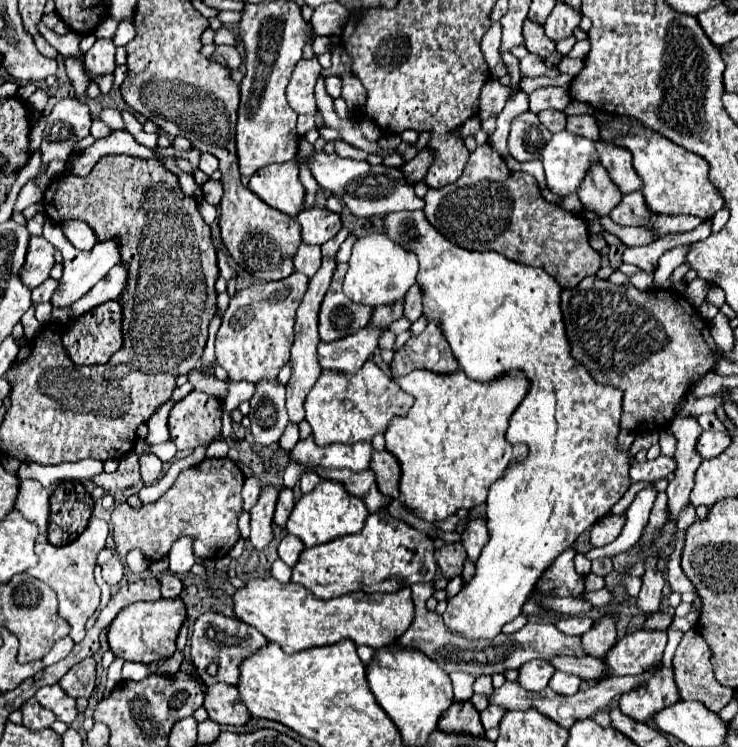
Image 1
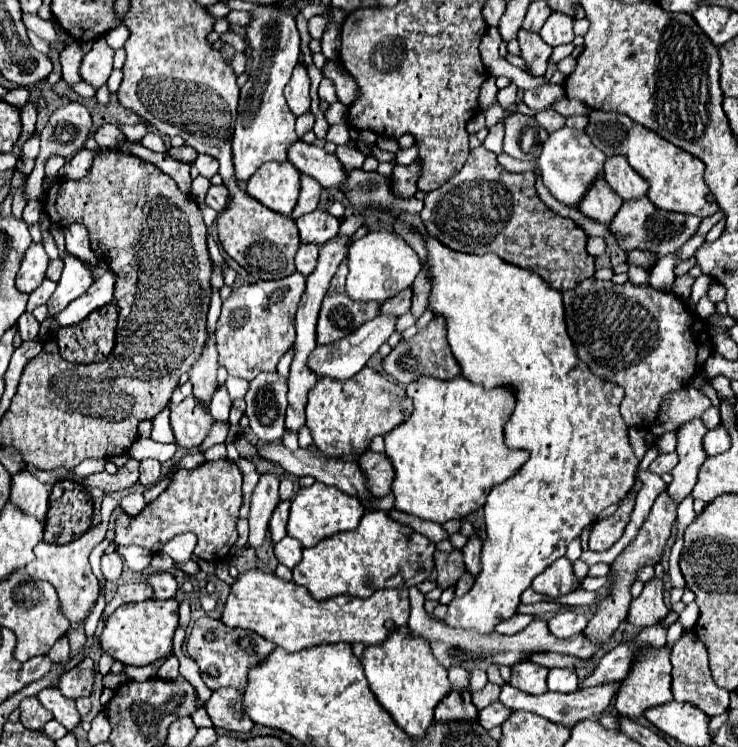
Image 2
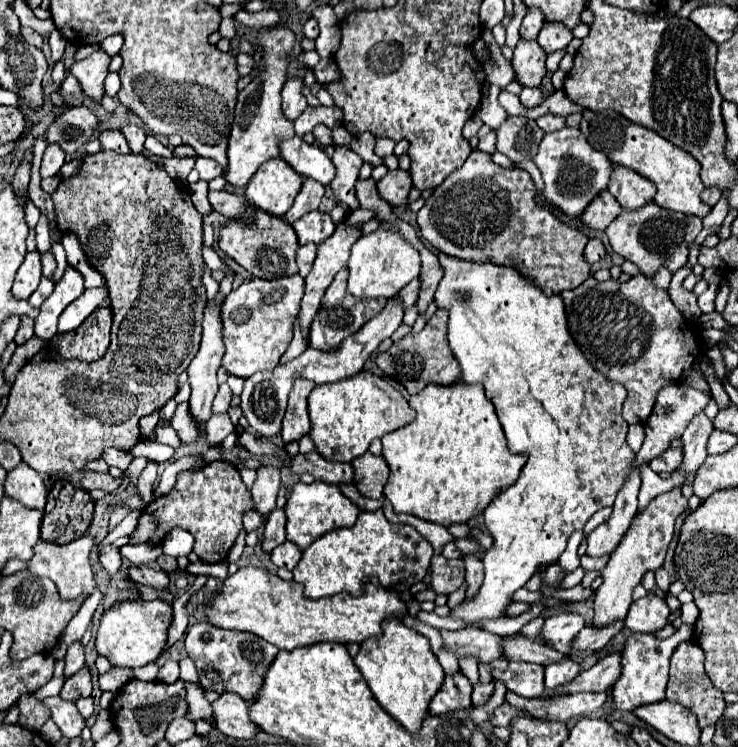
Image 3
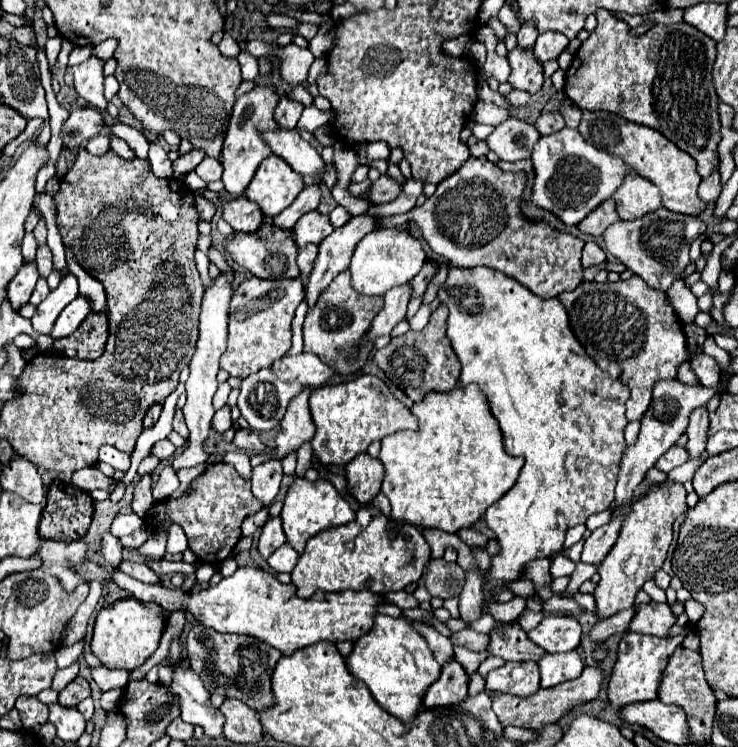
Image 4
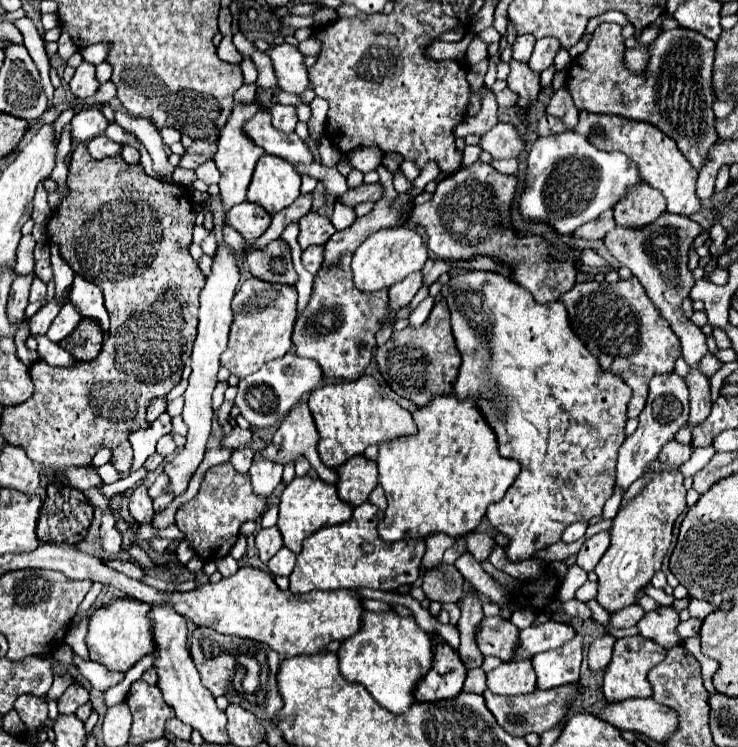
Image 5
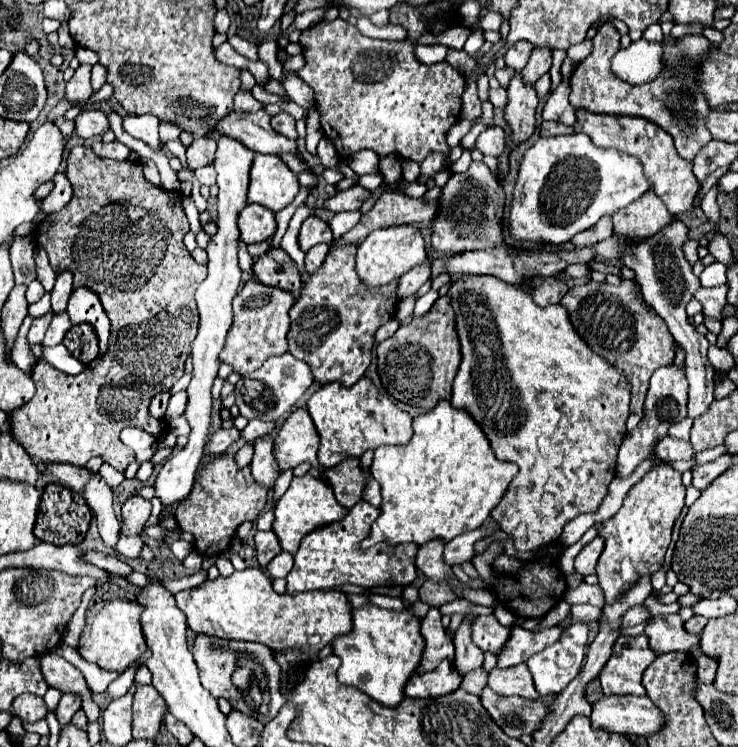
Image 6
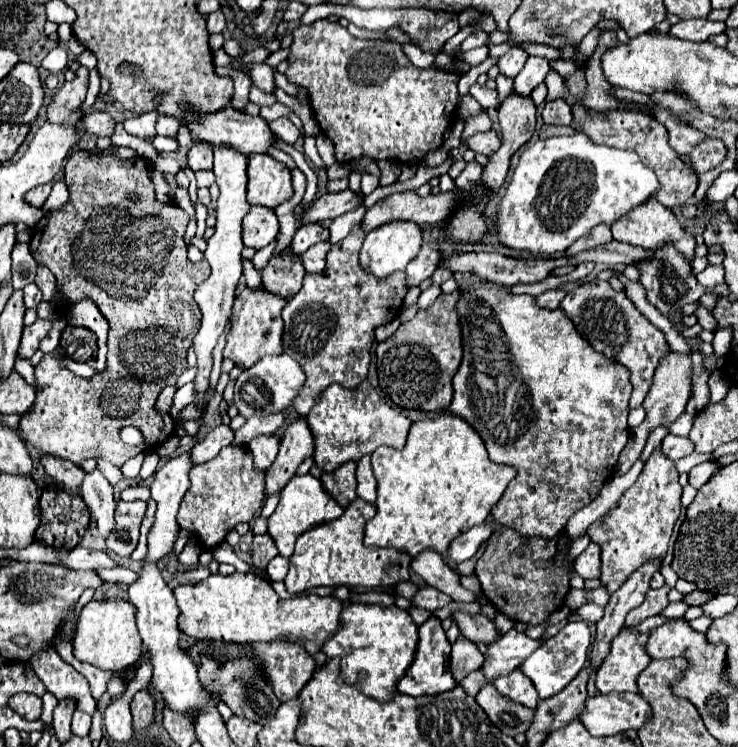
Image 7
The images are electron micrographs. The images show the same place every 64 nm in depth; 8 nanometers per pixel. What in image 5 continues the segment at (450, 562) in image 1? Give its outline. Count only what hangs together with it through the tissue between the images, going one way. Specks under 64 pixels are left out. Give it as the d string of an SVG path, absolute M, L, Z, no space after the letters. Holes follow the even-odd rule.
M442 562L436 568L426 570L422 590L426 592L428 600L438 600L444 604L444 602L458 602L464 594L462 586L464 576L458 572L458 568Z

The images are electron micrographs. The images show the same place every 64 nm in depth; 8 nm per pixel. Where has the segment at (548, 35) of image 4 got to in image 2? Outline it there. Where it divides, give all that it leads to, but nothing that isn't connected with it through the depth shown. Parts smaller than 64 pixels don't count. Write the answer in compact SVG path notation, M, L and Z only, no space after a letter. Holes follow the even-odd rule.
M552 12L544 22L540 36L550 46L560 46L574 40L574 16L564 16L564 12Z

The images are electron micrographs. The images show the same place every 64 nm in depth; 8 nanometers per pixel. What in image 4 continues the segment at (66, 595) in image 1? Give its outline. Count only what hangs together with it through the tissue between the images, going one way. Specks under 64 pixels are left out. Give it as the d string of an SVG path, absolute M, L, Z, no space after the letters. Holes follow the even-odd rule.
M54 540L42 542L38 552L40 556L44 556L44 564L40 568L56 576L66 592L74 592L78 584L86 582L84 576L76 576L76 564L80 564L80 560L86 560L86 550L88 544L84 540L68 544ZM76 660L72 666L68 666L68 668L64 668L64 670L58 670L56 676L54 676L52 688L56 688L56 690L60 692L66 684L70 684L70 682L78 676L78 670L80 670L80 662L78 662L78 660Z

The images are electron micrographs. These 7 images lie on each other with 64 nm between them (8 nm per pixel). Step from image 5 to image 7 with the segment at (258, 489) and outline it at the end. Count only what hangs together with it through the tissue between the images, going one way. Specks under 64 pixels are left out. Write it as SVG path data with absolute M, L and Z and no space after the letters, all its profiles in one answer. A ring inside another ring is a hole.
M258 436L248 444L248 450L254 456L254 468L262 474L268 472L268 468L272 466L276 452L278 452L278 436Z

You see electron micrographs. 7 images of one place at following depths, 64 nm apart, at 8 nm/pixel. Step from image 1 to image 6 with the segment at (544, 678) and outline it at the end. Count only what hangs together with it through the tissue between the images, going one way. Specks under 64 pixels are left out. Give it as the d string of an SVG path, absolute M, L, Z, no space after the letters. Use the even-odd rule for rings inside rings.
M518 664L512 668L494 668L488 674L488 686L500 696L522 696L534 700L538 696L532 674L528 672L526 664Z

